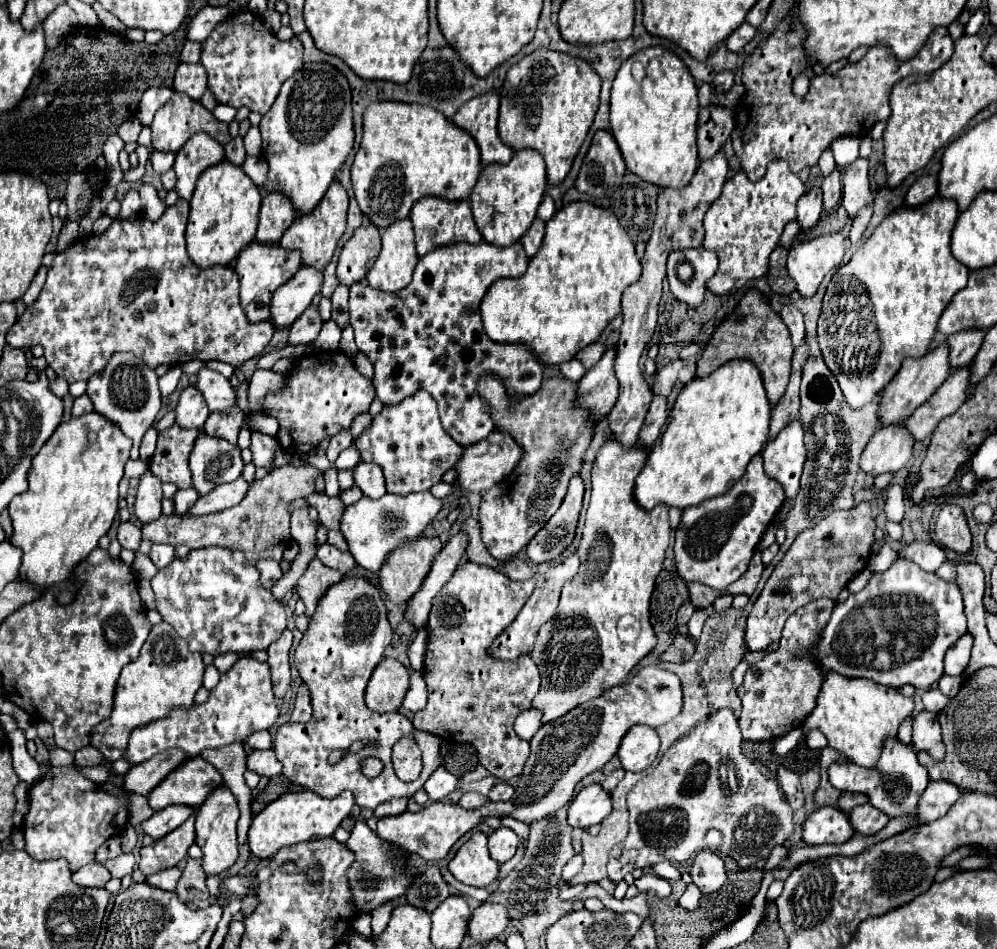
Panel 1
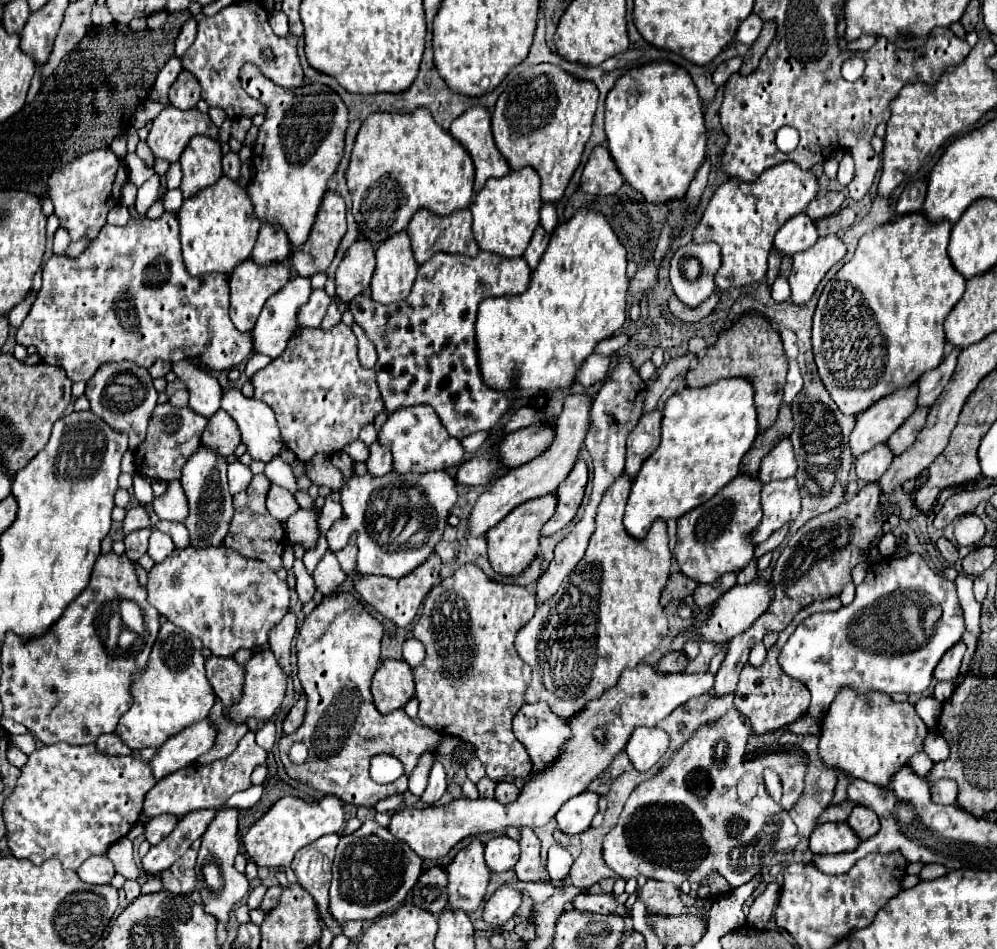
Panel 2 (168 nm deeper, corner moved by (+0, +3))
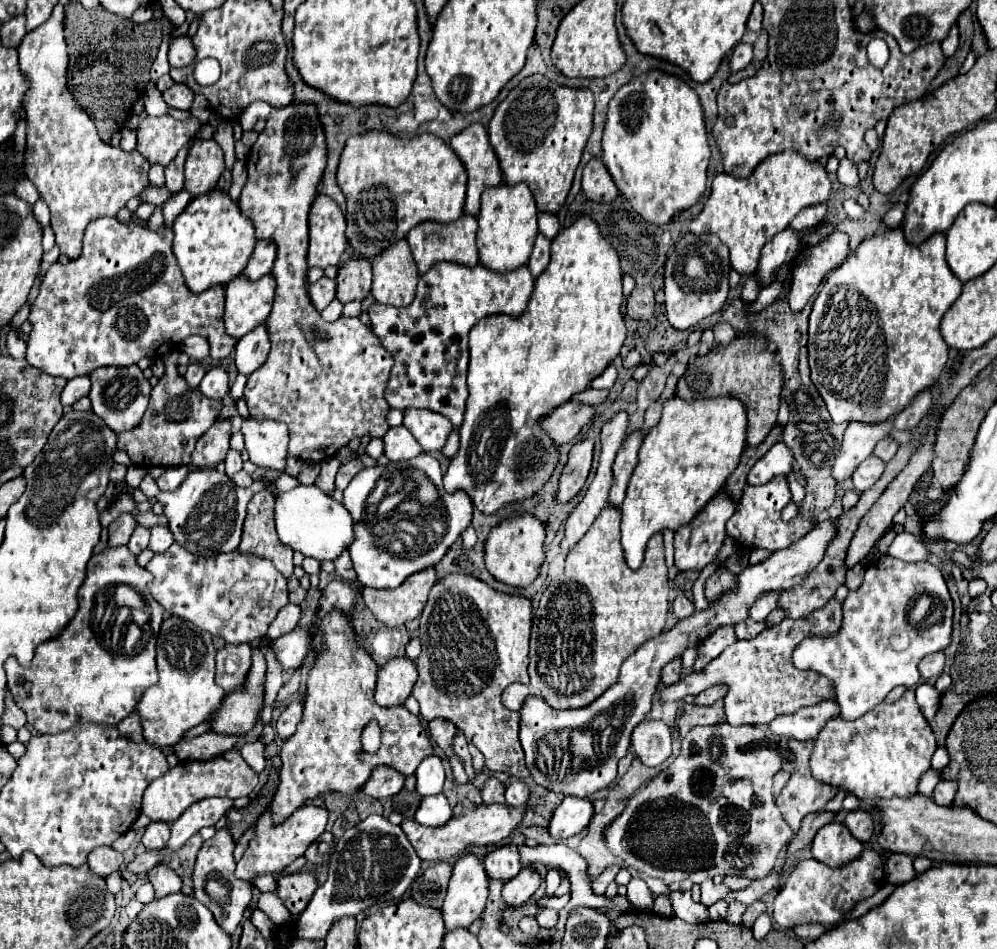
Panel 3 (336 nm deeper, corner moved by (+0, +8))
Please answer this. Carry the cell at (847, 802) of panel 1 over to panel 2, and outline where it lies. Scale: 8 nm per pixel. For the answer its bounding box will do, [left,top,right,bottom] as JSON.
[820,800,856,822]

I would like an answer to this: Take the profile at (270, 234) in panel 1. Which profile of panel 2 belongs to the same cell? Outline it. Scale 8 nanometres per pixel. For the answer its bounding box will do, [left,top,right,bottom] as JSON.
[252,224,290,264]

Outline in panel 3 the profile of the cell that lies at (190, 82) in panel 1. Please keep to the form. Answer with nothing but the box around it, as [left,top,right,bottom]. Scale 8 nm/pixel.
[162,85,194,111]

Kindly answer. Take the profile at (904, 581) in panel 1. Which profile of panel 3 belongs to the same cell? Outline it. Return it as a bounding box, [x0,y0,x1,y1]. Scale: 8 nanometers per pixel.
[792,557,952,721]

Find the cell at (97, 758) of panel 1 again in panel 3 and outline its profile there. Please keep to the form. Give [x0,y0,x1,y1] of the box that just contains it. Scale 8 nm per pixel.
[118,713,144,743]

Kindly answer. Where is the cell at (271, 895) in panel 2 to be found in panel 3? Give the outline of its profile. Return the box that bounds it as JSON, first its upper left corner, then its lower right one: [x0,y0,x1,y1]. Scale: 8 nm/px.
[276,869,318,913]

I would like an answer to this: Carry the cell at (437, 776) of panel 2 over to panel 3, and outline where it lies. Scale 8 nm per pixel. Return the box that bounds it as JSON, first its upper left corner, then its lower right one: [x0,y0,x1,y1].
[414,793,452,827]

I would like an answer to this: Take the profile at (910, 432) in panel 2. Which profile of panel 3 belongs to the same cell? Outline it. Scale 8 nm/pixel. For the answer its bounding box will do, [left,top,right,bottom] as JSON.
[874,437,898,463]

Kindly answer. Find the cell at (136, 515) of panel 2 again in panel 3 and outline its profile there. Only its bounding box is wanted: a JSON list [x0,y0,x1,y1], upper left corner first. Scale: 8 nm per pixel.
[108,513,136,547]

